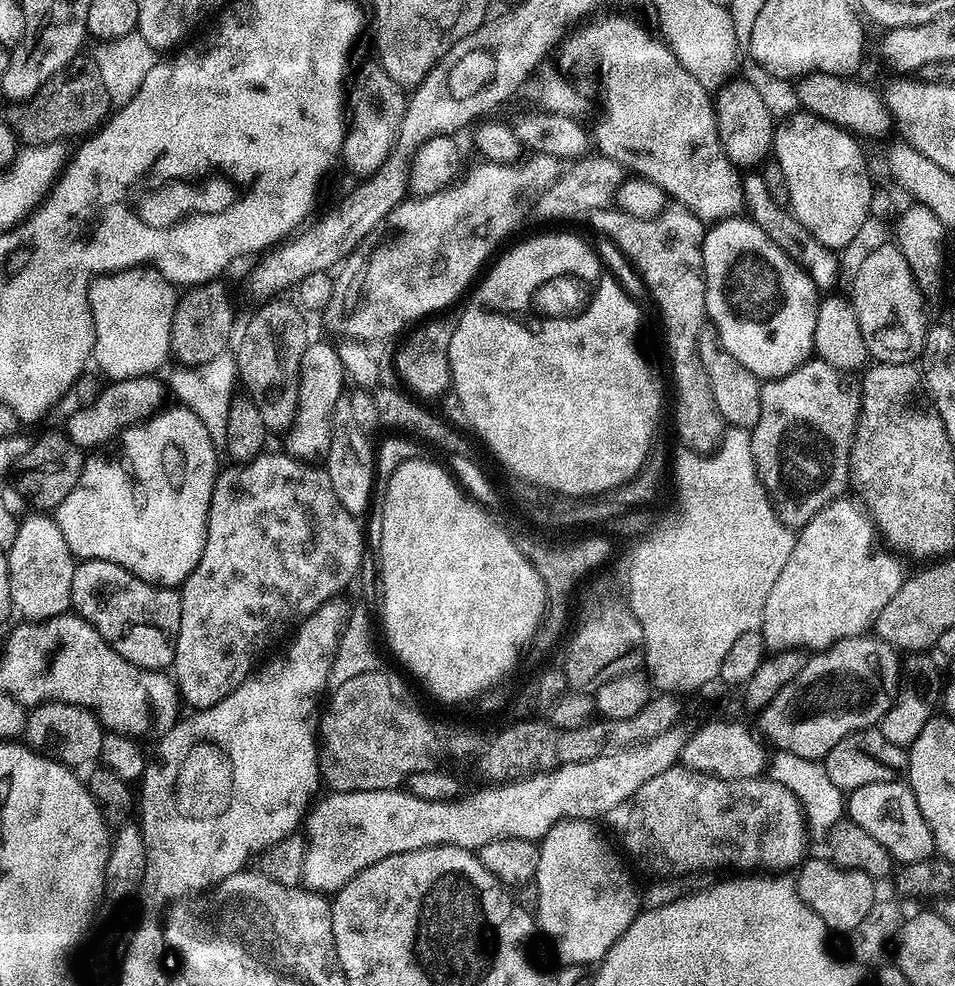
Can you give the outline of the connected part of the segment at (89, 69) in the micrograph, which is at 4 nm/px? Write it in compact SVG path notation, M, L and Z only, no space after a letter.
M81 54L74 57L59 76L50 78L50 82L46 82L46 86L42 86L38 94L28 100L13 103L11 107L6 116L7 123L12 125L13 132L25 145L35 146L76 139L79 141L87 137L103 125L114 105L110 98L108 80L102 78L98 62L91 55Z

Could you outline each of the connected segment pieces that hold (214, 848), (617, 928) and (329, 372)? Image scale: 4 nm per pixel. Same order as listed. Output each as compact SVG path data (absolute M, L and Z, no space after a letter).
M340 598L328 600L314 615L307 616L305 620L300 621L291 637L293 640L292 645L288 648L288 656L280 656L277 660L270 661L268 665L265 663L263 667L253 671L251 676L244 679L229 696L222 698L222 702L188 714L192 716L185 715L176 721L176 725L165 736L159 737L160 764L149 763L138 784L138 823L146 848L145 876L138 891L138 900L143 907L145 904L148 908L164 908L171 900L180 900L183 896L197 895L196 897L199 897L201 894L207 893L234 874L245 871L251 865L248 863L251 862L252 856L254 860L267 852L269 848L273 848L278 842L282 842L282 838L293 835L299 829L296 828L299 824L301 827L302 821L313 803L312 795L315 794L316 787L321 787L322 784L318 759L318 709L322 704L322 696L320 700L319 692L329 687L331 666L340 635L343 634L346 607L344 608L342 601L343 599Z
M563 820L552 827L539 841L538 870L536 887L536 908L534 916L541 933L552 939L552 948L561 961L561 965L595 965L626 934L626 930L635 922L642 911L642 892L632 881L630 873L620 861L621 853L608 845L609 837L596 829L590 820Z
M309 342L306 346L306 354L302 354L298 410L294 422L286 434L287 451L296 459L305 462L320 462L327 457L330 450L332 415L336 408L341 407L340 395L344 392L344 384L346 385L346 377L342 358L338 358L335 347L331 343L328 345Z

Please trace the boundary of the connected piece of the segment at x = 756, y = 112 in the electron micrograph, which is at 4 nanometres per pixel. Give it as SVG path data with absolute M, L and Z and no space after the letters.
M727 79L714 92L720 145L724 147L724 152L733 165L752 164L748 166L756 166L756 163L759 165L765 159L764 155L772 152L774 119L772 120L772 112L768 109L763 94L750 81L736 79Z

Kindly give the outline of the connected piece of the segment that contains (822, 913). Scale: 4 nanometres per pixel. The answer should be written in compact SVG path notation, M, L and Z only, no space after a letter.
M828 858L824 860L805 859L799 865L794 879L802 902L806 902L806 906L810 906L810 910L814 910L814 914L818 914L818 918L822 918L824 925L833 933L851 934L855 930L857 921L866 918L878 901L877 881L858 870L840 868Z

